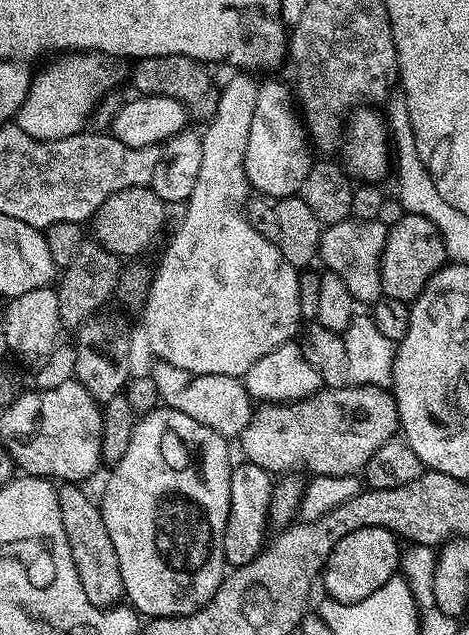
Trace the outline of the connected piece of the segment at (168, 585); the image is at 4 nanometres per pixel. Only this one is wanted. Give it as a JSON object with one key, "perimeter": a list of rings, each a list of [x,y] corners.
{"perimeter":[[[158,407],[143,414],[135,422],[126,453],[120,462],[111,466],[112,474],[104,485],[104,498],[99,498],[98,504],[102,519],[106,523],[106,531],[110,531],[110,543],[114,543],[114,551],[118,551],[118,567],[122,567],[124,596],[127,604],[135,609],[137,614],[148,619],[188,617],[206,605],[224,582],[226,562],[222,551],[222,535],[226,531],[226,519],[230,511],[230,475],[234,464],[233,458],[228,458],[228,445],[226,438],[210,431],[210,427],[202,427],[202,423],[190,419],[190,415],[182,415],[182,411],[174,411],[167,407]]]}

